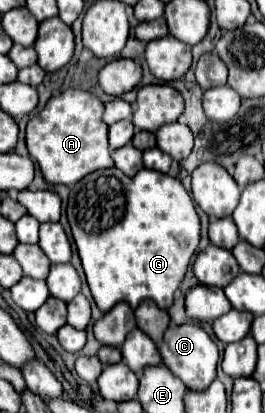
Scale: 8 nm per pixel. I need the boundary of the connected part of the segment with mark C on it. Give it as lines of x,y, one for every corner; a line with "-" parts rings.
195,322
181,324
181,326
169,326
163,342
159,344
159,352
163,358
163,364
179,378
189,390
205,390
213,378
215,378
215,368
219,360
219,350
217,344
209,338
209,334

